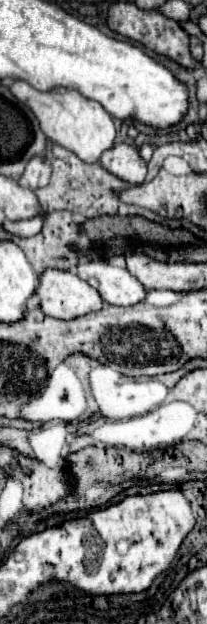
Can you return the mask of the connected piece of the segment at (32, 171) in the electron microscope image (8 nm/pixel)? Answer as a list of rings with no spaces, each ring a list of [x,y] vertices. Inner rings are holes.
[[[34,155],[34,157],[28,161],[24,175],[20,177],[20,185],[22,185],[22,187],[28,187],[28,189],[38,189],[38,187],[48,185],[50,175],[52,175],[52,165],[50,165],[50,161],[48,161],[46,157]]]

